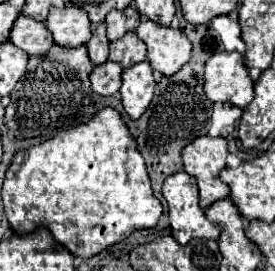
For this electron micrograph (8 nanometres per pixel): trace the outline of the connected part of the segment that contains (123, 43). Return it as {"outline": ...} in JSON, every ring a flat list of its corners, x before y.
{"outline":[[130,31,118,41,110,43,110,59,120,63,124,69,132,67,134,63,140,63,146,59,146,45,138,39,134,31]]}

